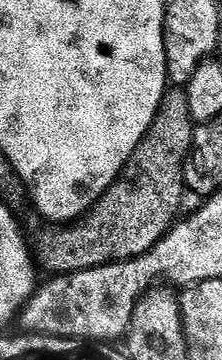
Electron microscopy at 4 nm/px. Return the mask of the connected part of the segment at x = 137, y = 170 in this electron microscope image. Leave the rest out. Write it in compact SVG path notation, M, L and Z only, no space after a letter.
M165 90L164 100L160 102L158 113L152 127L132 155L132 162L125 167L123 176L96 203L96 206L79 220L71 229L56 229L52 236L40 247L40 259L46 270L53 276L74 274L76 271L94 269L108 263L120 263L136 259L146 254L177 222L176 214L184 203L184 162L192 148L194 124L190 117L190 101L187 90Z

